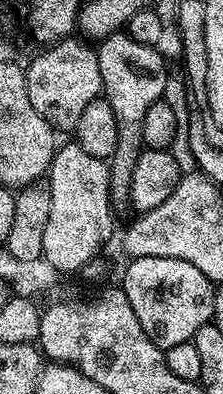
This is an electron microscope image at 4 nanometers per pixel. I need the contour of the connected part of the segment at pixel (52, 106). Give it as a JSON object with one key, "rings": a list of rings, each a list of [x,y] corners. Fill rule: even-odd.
{"rings":[[[69,35],[63,41],[43,48],[32,62],[27,62],[24,70],[26,91],[30,91],[30,104],[57,131],[75,130],[86,107],[90,107],[90,103],[97,101],[104,92],[96,49],[79,39],[84,40]]]}

